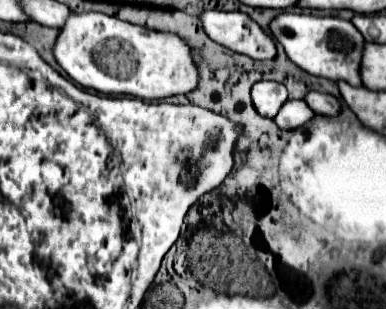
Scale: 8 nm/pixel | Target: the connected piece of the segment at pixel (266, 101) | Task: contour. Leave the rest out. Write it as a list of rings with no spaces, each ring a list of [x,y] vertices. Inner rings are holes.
[[[256,82],[252,86],[252,104],[264,118],[274,118],[286,100],[288,92],[278,82]]]

